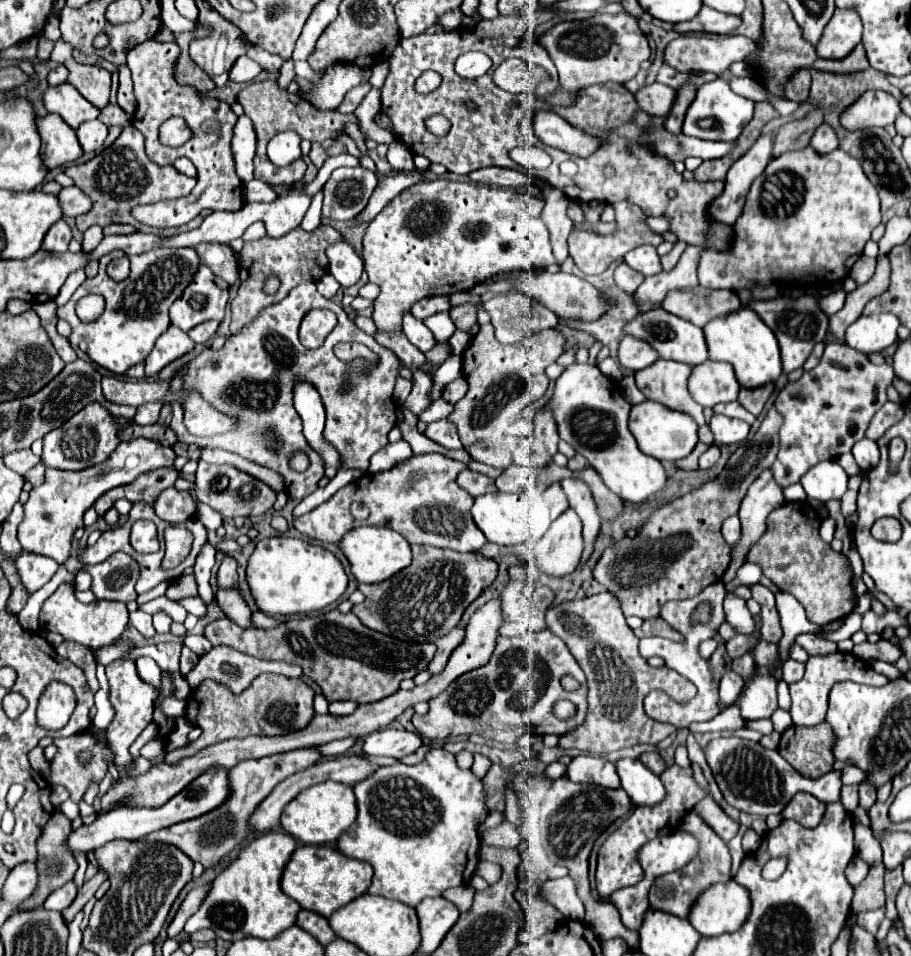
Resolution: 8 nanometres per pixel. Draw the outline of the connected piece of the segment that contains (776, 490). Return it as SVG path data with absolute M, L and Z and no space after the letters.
M766 469L756 479L756 483L750 485L750 489L740 505L738 515L742 521L742 537L730 551L732 561L722 577L724 583L730 583L736 577L736 571L746 563L746 555L748 555L750 547L760 539L760 535L764 535L766 519L768 519L770 511L774 511L780 505L784 505L782 489L772 479L770 469Z

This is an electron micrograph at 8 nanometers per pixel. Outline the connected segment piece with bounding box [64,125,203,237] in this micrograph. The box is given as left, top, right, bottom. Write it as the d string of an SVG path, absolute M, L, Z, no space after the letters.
M128 125L122 129L120 137L108 147L104 149L100 155L96 155L94 159L90 159L88 163L82 165L72 165L68 169L64 169L64 173L68 177L74 179L74 185L78 185L86 195L90 195L90 199L94 201L92 211L88 211L86 215L76 217L76 227L78 231L86 231L90 225L100 225L106 227L113 223L134 225L136 229L144 233L152 233L160 236L172 236L181 231L195 229L199 227L203 221L203 217L196 216L188 224L178 228L159 229L150 227L144 223L140 223L130 217L130 209L134 205L142 205L142 203L156 203L160 199L178 199L184 195L190 195L194 189L196 179L194 177L186 177L180 171L176 171L172 165L168 167L158 167L156 163L152 163L146 153L144 153L144 135L140 131L136 131L136 127Z

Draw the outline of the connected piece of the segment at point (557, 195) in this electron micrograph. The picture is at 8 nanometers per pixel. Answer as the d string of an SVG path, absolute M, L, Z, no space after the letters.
M548 185L542 187L542 197L546 201L546 205L542 209L542 219L550 231L554 257L556 257L556 263L564 263L568 257L566 239L568 239L570 231L574 229L574 223L566 215L566 207L568 207L570 199L562 191L548 187Z

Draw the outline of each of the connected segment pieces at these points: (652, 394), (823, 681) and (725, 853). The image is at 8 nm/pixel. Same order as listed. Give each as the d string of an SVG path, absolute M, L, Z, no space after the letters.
M658 359L648 369L636 371L636 385L646 399L662 403L674 411L688 413L698 425L704 425L702 407L688 391L688 375L692 367L678 361Z
M836 651L836 653L828 653L828 655L810 655L806 661L806 675L802 677L802 681L790 685L790 695L792 695L790 715L792 715L794 725L812 727L812 725L822 723L826 717L826 709L828 709L828 693L830 693L832 685L838 681L858 681L862 685L880 687L880 685L886 685L890 679L886 675L872 671L866 661L856 659L852 653Z
M690 811L684 817L682 829L690 831L700 841L700 855L694 861L690 861L686 867L658 877L650 887L648 899L650 899L652 909L658 909L664 913L676 915L680 919L686 919L692 911L692 903L696 903L698 895L704 893L706 887L712 887L716 883L728 883L732 879L732 871L730 871L732 869L732 857L730 857L728 845L712 831L712 827L708 827L708 823L704 823L704 819L700 819L700 815L696 815L696 811Z

